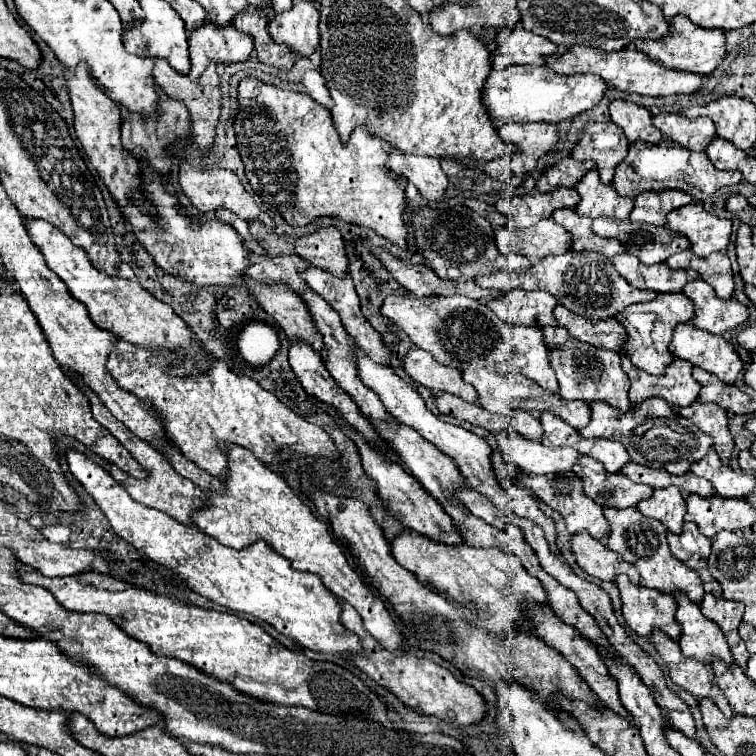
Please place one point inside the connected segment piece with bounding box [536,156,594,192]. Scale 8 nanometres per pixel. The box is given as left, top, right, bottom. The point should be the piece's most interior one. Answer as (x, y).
(565, 172)

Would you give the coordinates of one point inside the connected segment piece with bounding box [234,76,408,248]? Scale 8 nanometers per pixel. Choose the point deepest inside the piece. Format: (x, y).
(295, 161)

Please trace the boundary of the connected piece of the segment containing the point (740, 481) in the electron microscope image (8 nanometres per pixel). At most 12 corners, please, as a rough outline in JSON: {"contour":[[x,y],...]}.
{"contour":[[714,450],[690,470],[724,498],[744,498],[754,476],[724,466]]}

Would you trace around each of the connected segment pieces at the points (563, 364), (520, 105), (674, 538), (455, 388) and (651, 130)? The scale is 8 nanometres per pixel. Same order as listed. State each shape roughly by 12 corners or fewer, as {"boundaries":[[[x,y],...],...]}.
{"boundaries":[[[544,326],[550,366],[566,400],[626,412],[620,354]],[[548,66],[490,72],[492,120],[556,124],[594,108],[606,82]],[[686,522],[682,534],[668,532],[670,552],[698,572],[704,590],[722,596],[708,572],[710,540]],[[410,348],[402,368],[414,382],[476,404],[476,390],[460,370]],[[612,100],[612,122],[630,142],[658,142],[650,110]]]}

